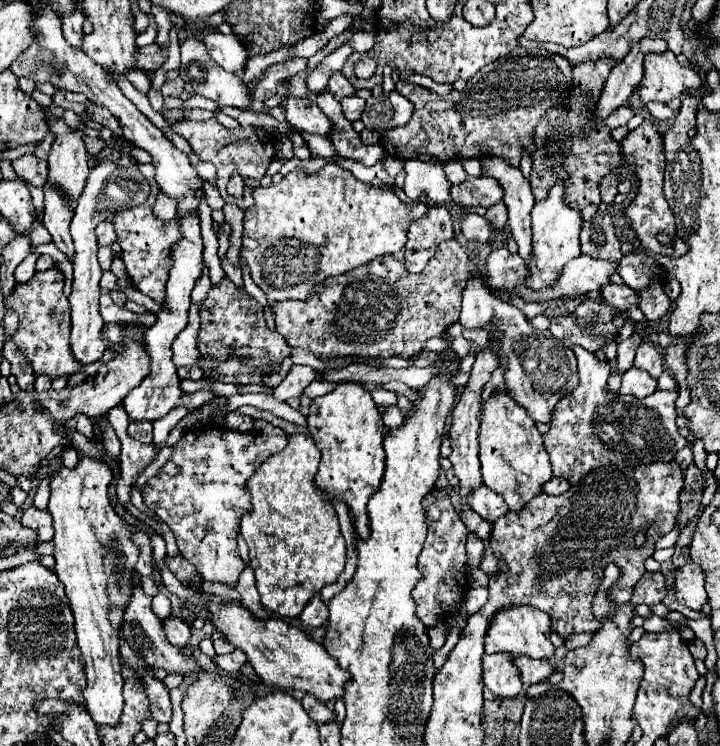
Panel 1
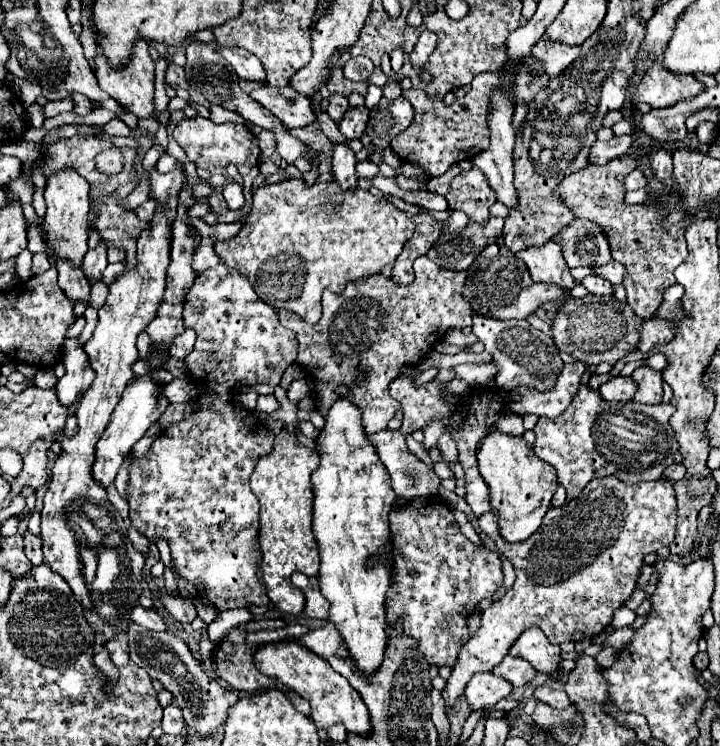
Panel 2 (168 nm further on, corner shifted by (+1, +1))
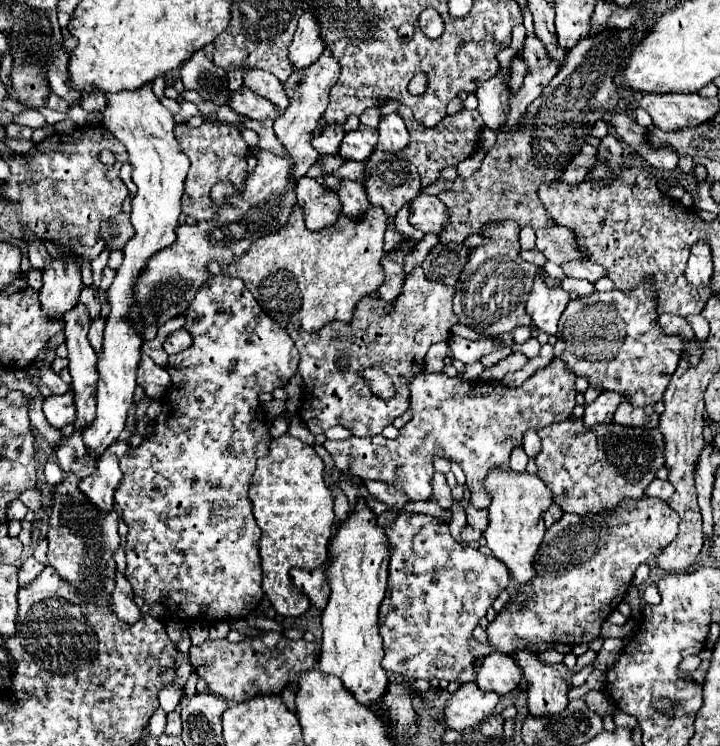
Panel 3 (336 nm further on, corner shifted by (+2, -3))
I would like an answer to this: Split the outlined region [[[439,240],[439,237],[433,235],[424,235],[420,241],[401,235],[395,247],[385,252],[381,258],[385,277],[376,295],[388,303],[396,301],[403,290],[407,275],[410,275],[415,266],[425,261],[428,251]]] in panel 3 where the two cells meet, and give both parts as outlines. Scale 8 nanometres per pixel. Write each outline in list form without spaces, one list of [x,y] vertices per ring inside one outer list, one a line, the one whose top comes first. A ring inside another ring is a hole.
[[[401,235],[399,241],[395,243],[395,247],[382,256],[381,263],[385,277],[376,295],[383,301],[393,303],[401,294],[407,277],[405,263],[417,244],[418,241],[413,237]]]
[[[424,235],[418,241],[417,247],[414,248],[413,253],[409,255],[405,263],[405,274],[410,275],[415,266],[421,265],[425,261],[428,251],[435,246],[440,240],[439,237],[433,235]]]

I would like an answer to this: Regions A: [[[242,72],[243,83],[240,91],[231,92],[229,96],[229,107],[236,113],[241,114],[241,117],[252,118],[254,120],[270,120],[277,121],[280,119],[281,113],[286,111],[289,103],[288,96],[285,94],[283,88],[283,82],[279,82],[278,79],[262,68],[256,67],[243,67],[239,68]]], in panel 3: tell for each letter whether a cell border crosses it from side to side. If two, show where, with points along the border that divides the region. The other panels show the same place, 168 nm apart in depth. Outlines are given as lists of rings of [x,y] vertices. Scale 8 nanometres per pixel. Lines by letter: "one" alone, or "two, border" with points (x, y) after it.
A: two, border (244, 85), (269, 99), (280, 113)

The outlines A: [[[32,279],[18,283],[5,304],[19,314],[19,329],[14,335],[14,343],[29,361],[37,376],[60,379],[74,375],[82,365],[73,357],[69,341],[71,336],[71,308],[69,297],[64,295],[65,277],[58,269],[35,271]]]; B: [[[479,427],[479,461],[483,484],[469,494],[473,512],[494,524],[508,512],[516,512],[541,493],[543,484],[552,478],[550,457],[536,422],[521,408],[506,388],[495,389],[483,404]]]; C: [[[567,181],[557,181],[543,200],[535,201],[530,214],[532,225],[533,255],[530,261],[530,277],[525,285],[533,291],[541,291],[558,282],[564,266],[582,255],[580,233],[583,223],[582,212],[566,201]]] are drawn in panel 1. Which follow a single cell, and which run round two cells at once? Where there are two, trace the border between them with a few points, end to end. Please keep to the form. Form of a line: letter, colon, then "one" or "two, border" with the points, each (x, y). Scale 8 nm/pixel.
A: one
B: two, border (483, 484), (491, 488), (503, 499), (509, 511)
C: one

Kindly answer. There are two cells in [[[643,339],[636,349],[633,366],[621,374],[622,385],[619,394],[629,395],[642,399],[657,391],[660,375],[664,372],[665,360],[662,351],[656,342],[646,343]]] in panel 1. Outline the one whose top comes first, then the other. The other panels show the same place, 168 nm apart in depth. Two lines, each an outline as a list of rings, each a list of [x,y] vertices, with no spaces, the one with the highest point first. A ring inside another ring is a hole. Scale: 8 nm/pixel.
[[[643,339],[636,349],[633,366],[647,372],[649,376],[659,379],[665,370],[664,351],[657,346],[656,342],[652,342],[650,345],[650,343],[646,343],[647,340]]]
[[[632,366],[626,373],[621,375],[622,385],[619,388],[619,394],[642,399],[643,397],[648,397],[652,392],[657,391],[657,379],[649,376],[642,369]]]

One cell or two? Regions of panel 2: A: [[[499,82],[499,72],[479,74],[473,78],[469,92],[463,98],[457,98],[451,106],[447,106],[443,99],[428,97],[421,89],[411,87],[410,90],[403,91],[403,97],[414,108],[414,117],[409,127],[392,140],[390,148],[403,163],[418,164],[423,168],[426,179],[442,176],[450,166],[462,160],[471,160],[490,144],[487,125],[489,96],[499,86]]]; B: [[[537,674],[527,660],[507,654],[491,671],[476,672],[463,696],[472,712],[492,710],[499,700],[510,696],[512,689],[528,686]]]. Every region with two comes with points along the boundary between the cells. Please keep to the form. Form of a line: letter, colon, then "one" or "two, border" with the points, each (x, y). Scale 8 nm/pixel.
A: one
B: two, border (489, 671), (503, 677), (512, 688)

